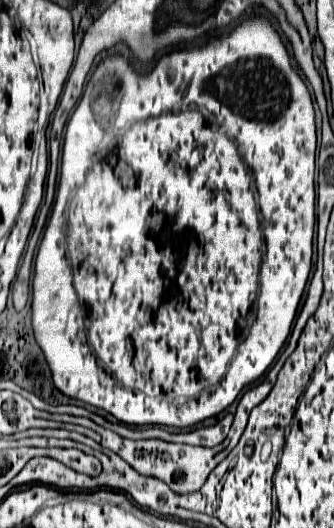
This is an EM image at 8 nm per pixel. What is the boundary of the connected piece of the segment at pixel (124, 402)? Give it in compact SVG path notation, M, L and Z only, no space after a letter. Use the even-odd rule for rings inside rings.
M246 16L236 28L232 28L230 32L222 34L222 36L216 36L216 38L210 38L204 46L198 46L198 48L184 48L184 50L174 50L174 52L168 52L164 54L156 66L152 68L151 72L140 73L138 72L133 63L130 60L124 60L121 56L113 56L113 58L106 60L104 64L100 64L92 76L90 76L90 82L88 82L88 88L82 96L82 100L78 102L76 110L72 112L68 124L66 124L66 134L64 134L64 146L62 146L62 166L60 166L60 184L58 184L58 192L56 192L56 202L52 206L52 212L50 212L50 218L48 218L48 224L44 228L44 236L38 244L38 254L36 254L36 260L34 260L34 278L32 278L32 330L34 330L34 338L36 338L36 344L40 346L40 350L44 352L44 358L50 366L50 372L52 372L52 382L54 386L68 398L74 398L74 400L82 400L94 408L102 408L106 412L110 412L118 422L122 424L128 424L128 426L168 426L168 428L190 428L206 418L212 418L212 416L218 416L222 410L226 410L236 398L238 394L252 382L256 382L266 370L268 366L274 362L274 358L278 356L280 348L284 346L286 338L288 338L285 349L281 352L274 365L270 368L265 376L268 378L268 374L272 370L276 370L274 376L278 376L279 371L283 367L286 359L293 353L297 346L297 341L302 330L298 330L298 316L296 318L296 310L298 310L298 304L302 300L302 294L304 294L304 288L306 288L306 282L308 282L308 276L310 276L310 268L312 268L312 238L314 238L314 228L316 224L315 216L315 205L316 205L316 193L314 186L314 160L316 160L316 148L317 148L317 136L316 136L316 114L314 114L314 102L312 102L312 96L310 96L310 90L306 88L302 76L298 74L296 66L292 64L292 58L286 50L286 44L284 40L280 38L278 30L272 26L272 22L266 18L266 16ZM108 82L114 82L118 88L122 86L122 100L120 100L120 106L118 108L117 116L115 119L116 128L122 128L120 130L120 140L116 140L114 148L110 152L106 152L100 160L96 156L96 150L98 150L98 144L100 140L104 138L104 128L96 122L94 118L94 112L92 112L92 96L98 94L98 92L106 92L110 90L112 84Z

